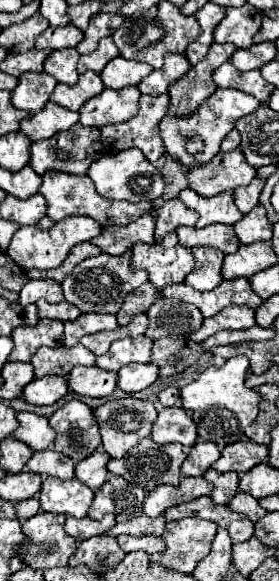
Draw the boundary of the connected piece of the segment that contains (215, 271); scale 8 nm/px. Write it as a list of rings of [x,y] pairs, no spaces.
[[[196,246],[192,248],[192,254],[196,258],[194,270],[186,276],[186,284],[190,284],[196,290],[212,290],[222,282],[222,260],[224,254],[212,246]]]

